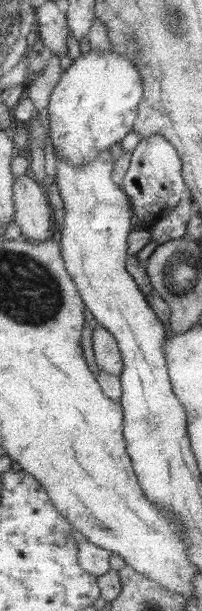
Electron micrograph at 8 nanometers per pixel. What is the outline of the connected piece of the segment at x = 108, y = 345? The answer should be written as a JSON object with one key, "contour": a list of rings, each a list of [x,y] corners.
{"contour":[[[95,324],[91,333],[92,352],[99,372],[120,375],[121,355],[115,339],[102,326]]]}

